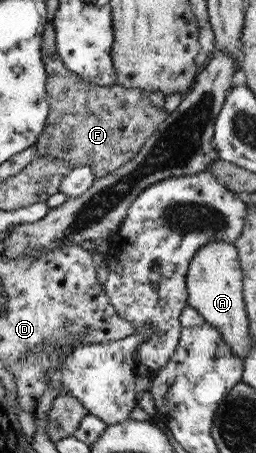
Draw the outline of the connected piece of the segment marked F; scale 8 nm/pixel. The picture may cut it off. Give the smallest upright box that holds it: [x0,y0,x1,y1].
[37,22,168,178]

